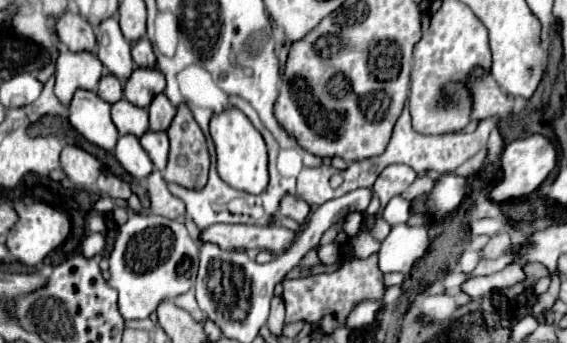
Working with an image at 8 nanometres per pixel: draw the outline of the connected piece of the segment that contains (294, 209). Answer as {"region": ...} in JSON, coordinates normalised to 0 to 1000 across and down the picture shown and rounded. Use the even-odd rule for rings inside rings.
{"region":[[[513,563],[499,569],[496,592],[492,592],[492,615],[513,638],[520,638],[524,650],[534,650],[541,621],[545,621],[545,592],[527,580],[527,574],[517,574]]]}

